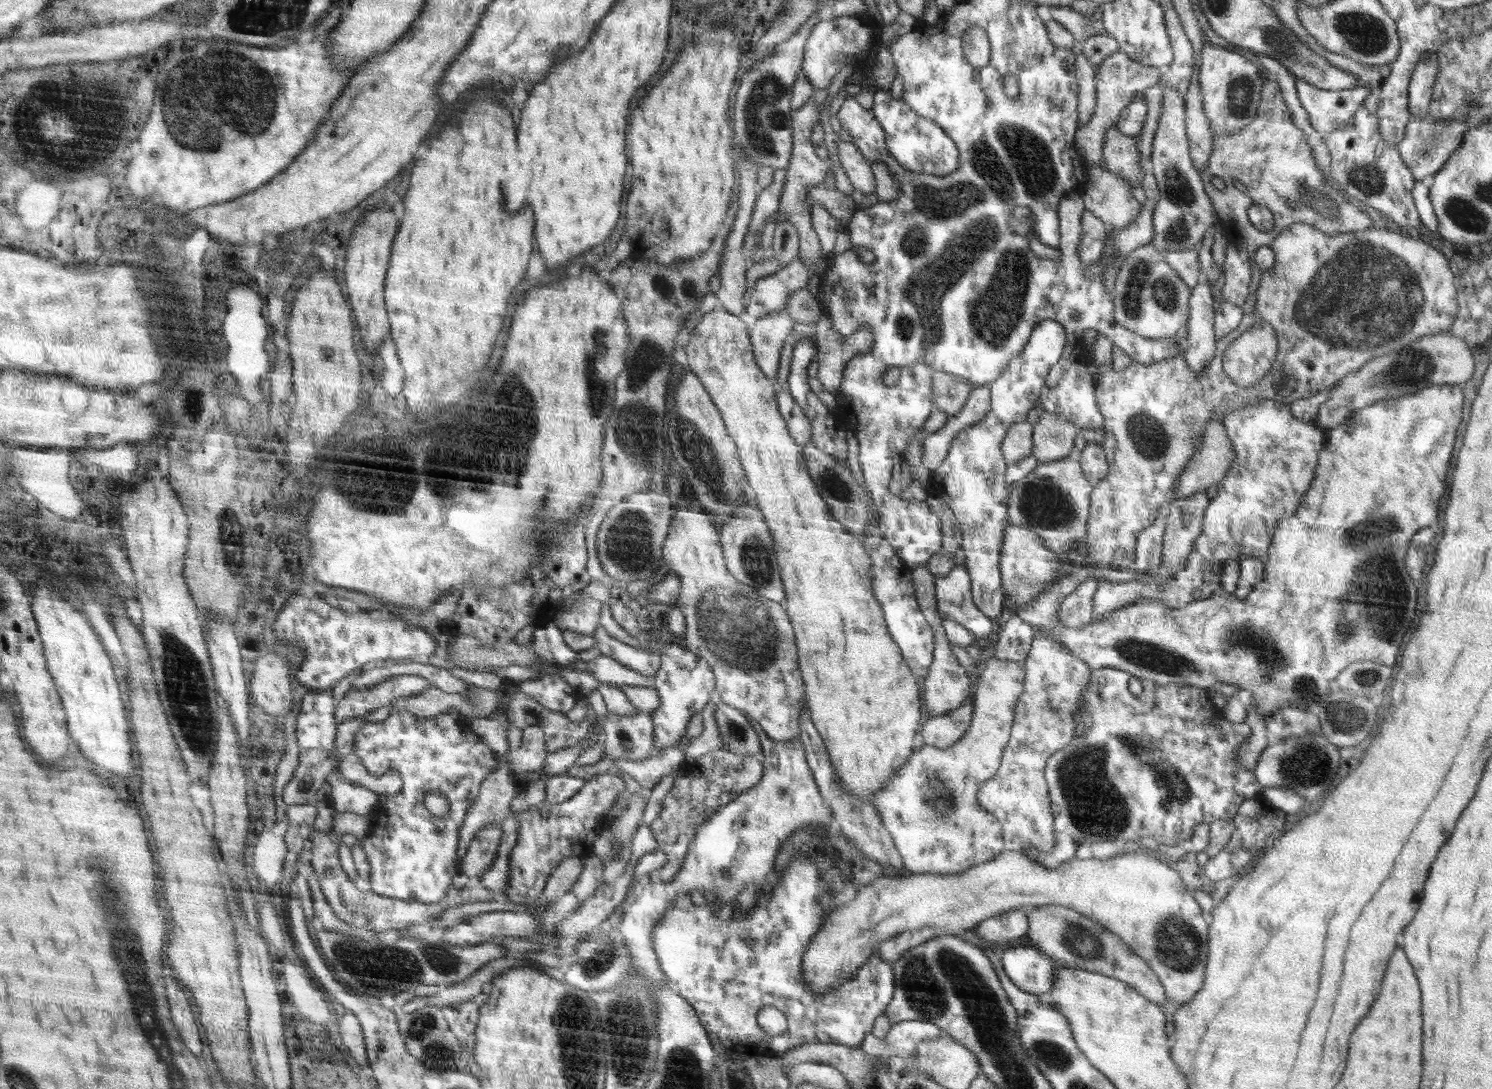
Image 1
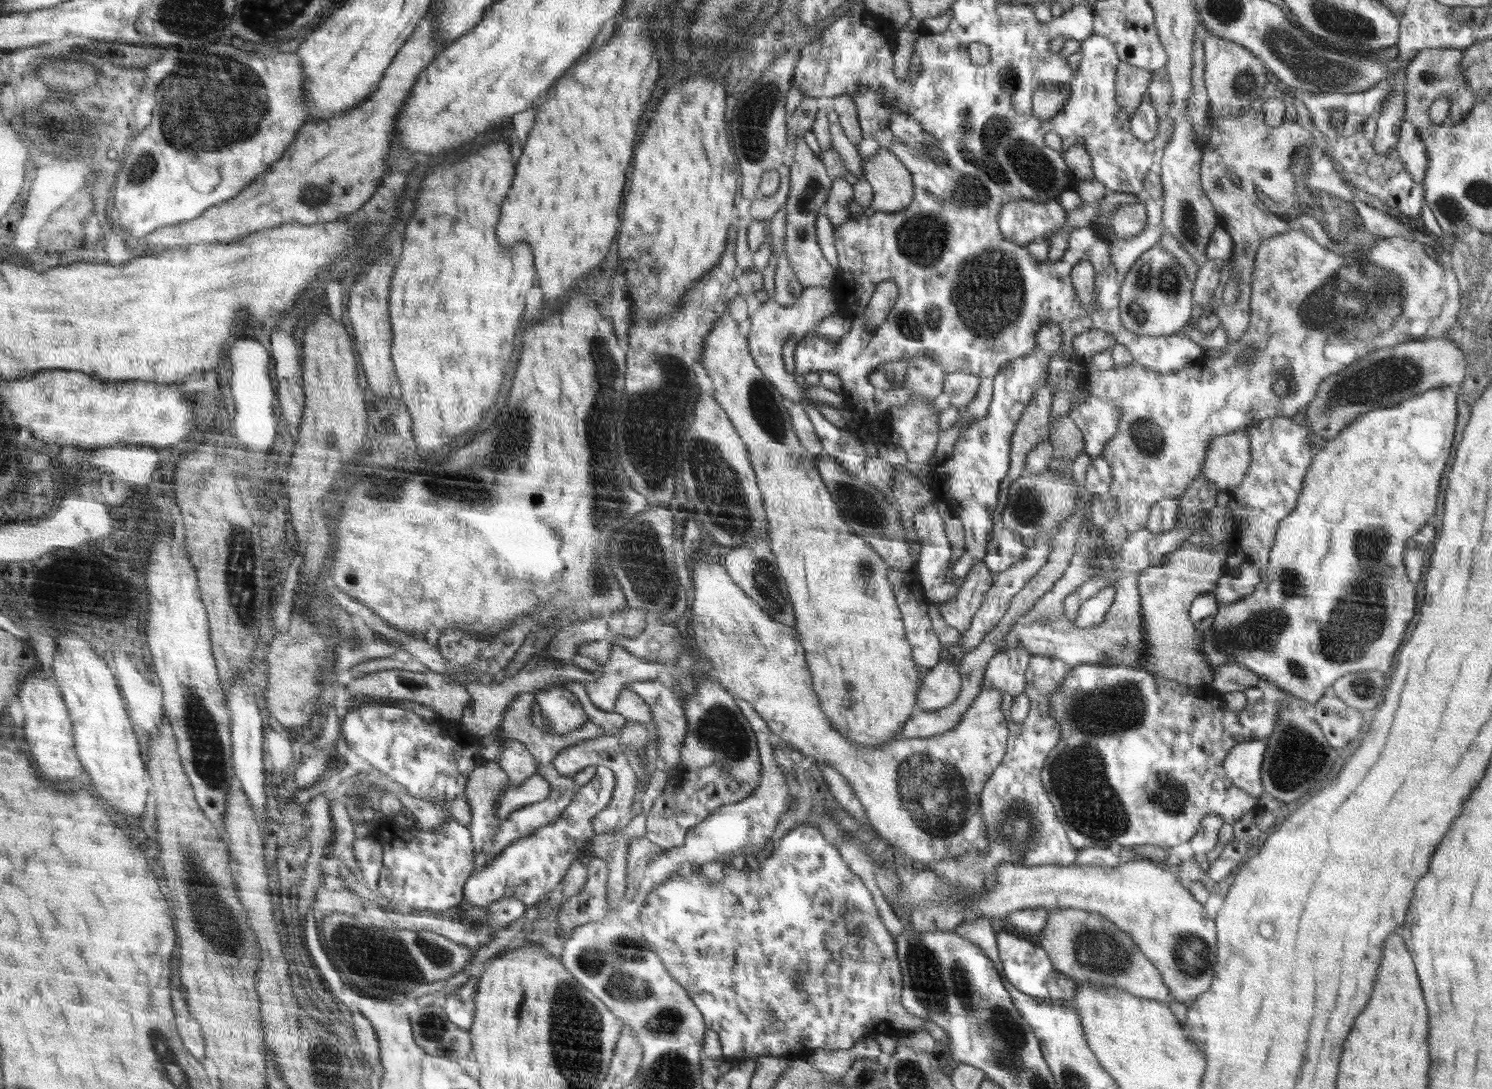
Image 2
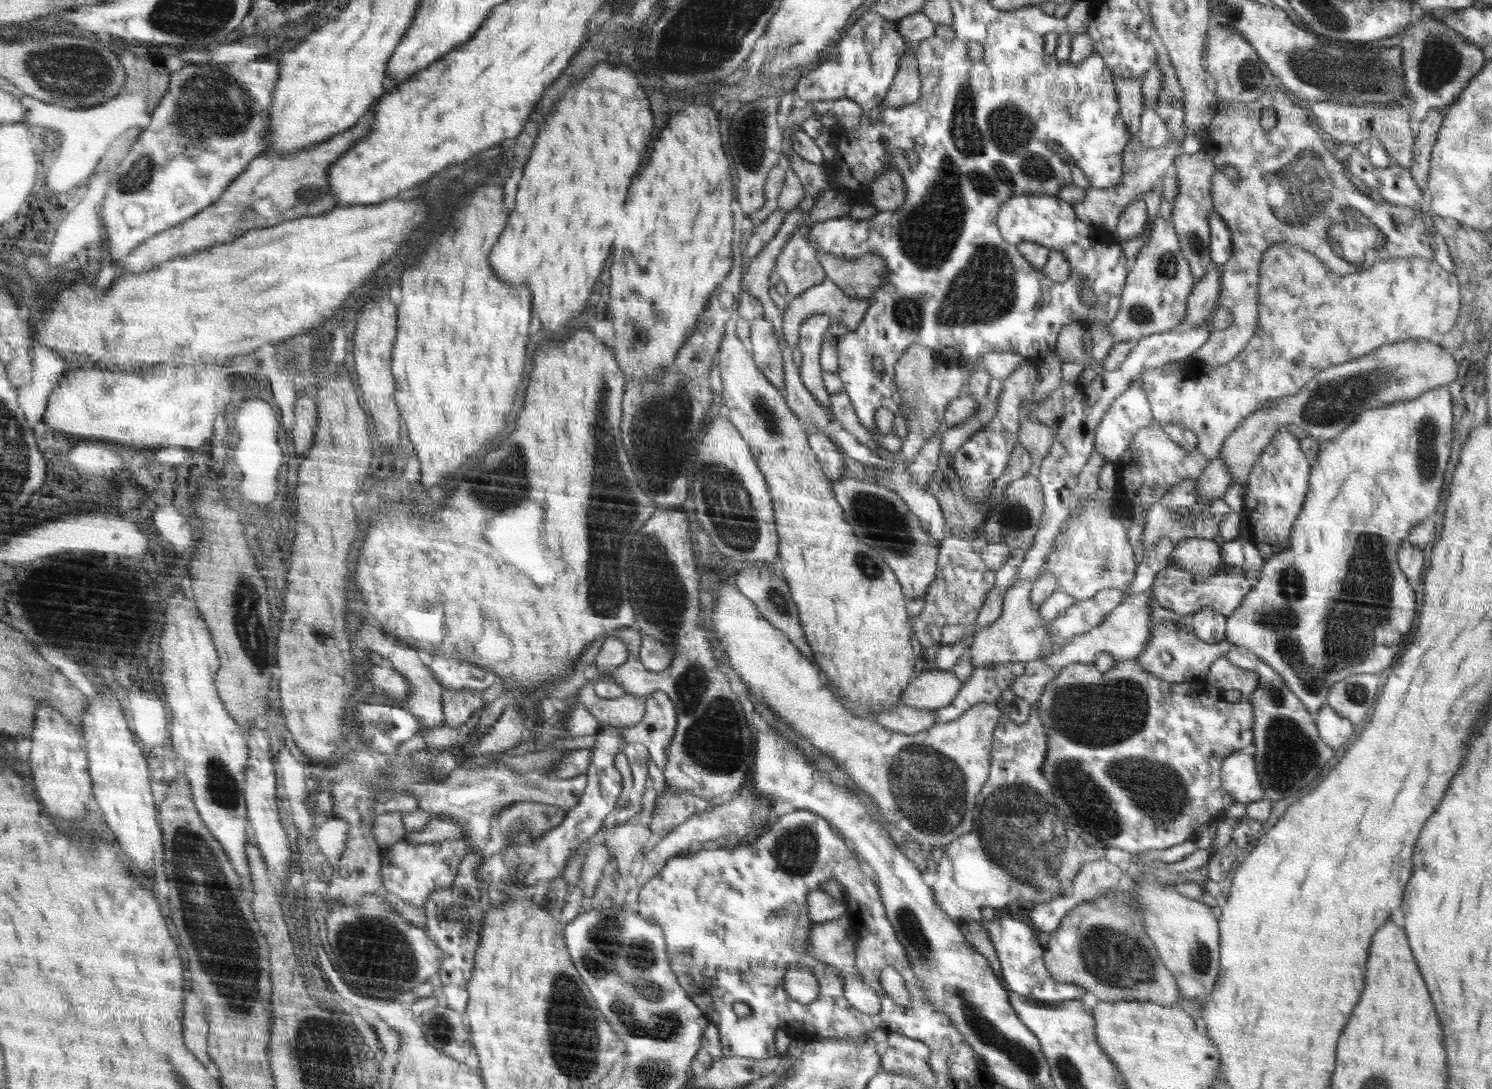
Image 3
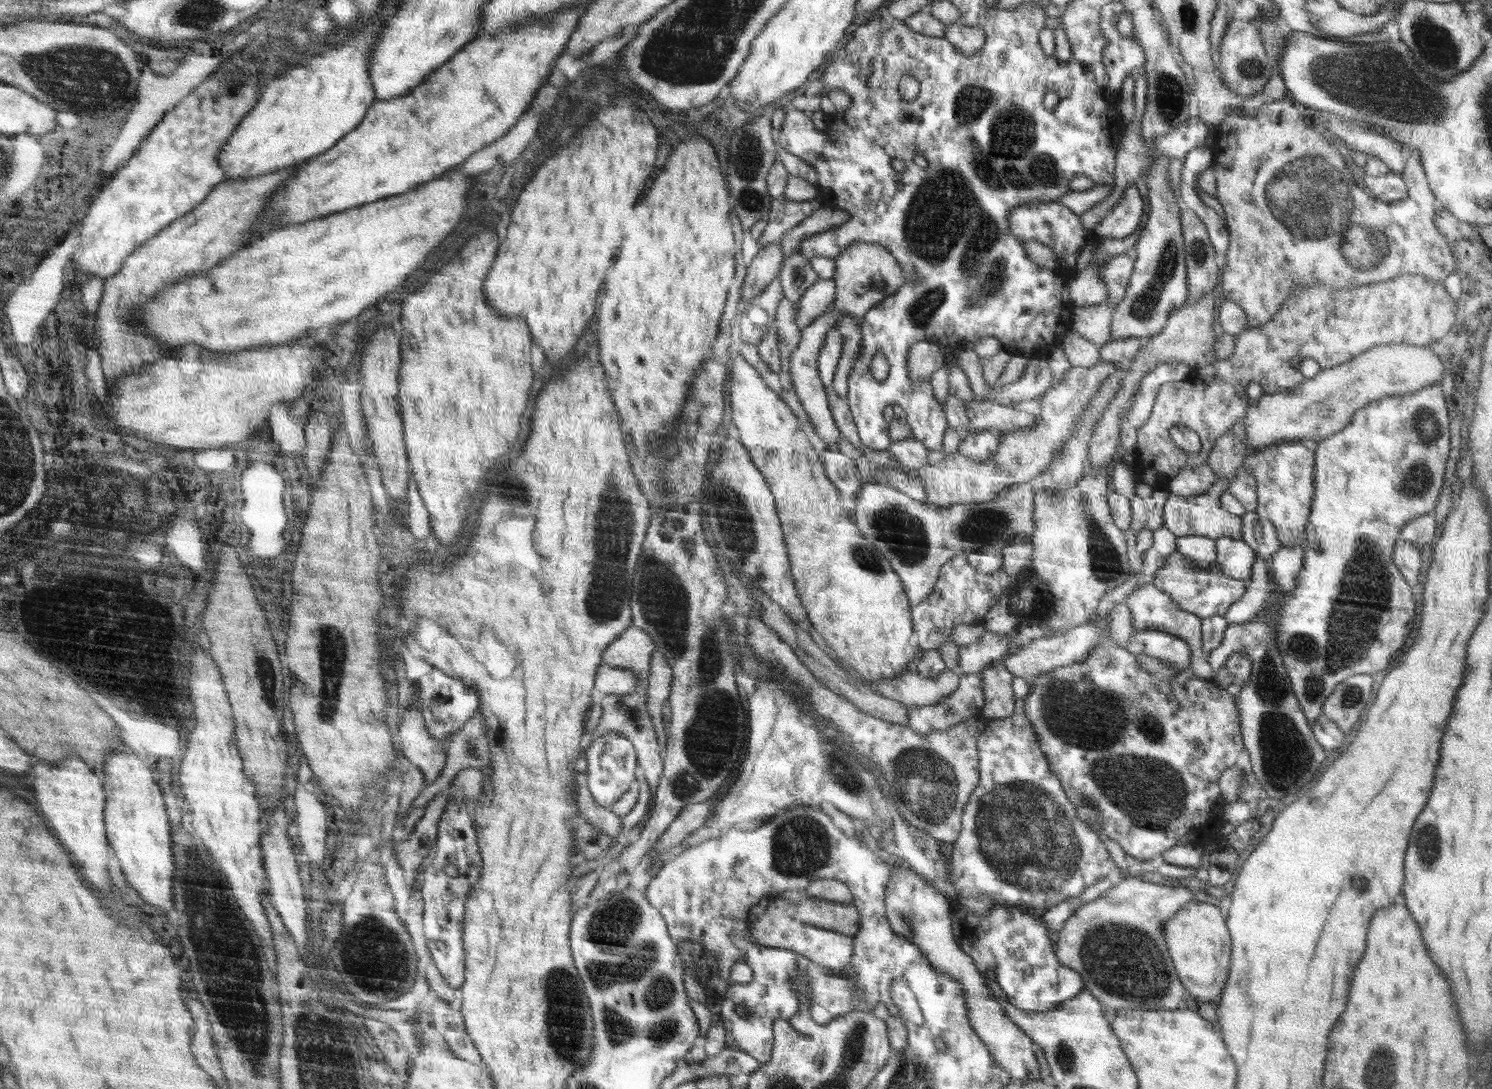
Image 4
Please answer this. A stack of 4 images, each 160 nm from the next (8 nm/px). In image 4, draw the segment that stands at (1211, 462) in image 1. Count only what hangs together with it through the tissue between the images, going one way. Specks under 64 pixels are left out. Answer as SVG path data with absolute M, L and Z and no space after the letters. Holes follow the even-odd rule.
M1406 343L1373 346L1348 362L1329 369L1321 369L1313 378L1302 378L1298 386L1288 391L1265 394L1255 401L1249 400L1249 407L1244 418L1245 437L1247 438L1245 444L1248 446L1248 452L1255 453L1281 442L1299 442L1299 440L1305 439L1319 442L1332 437L1337 432L1344 430L1350 424L1353 414L1362 407L1388 396L1402 396L1422 390L1428 384L1440 382L1444 373L1442 360L1429 347Z

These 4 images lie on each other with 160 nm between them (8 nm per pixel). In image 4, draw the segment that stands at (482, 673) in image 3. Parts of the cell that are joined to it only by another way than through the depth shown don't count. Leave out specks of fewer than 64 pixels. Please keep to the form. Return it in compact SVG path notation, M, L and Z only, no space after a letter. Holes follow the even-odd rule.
M438 667L428 670L428 674L422 676L422 678L418 680L418 685L416 684L416 686L418 686L419 690L418 695L416 695L416 710L423 714L428 732L439 741L447 741L450 739L462 724L464 724L464 722L466 722L479 708L480 699L478 698L478 690L472 690L472 688L464 686L461 680L452 678Z

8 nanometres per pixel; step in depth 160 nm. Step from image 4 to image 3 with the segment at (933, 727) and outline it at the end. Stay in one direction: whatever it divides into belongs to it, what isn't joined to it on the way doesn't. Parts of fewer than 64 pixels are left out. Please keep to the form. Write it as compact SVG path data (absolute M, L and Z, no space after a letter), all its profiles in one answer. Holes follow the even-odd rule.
M1007 662L992 667L975 668L970 679L962 686L948 706L932 710L937 724L956 720L963 712L978 703L996 703L1006 689L1025 671L1023 662Z

